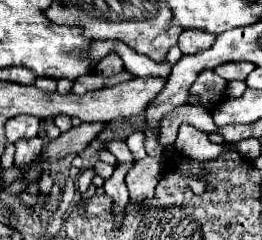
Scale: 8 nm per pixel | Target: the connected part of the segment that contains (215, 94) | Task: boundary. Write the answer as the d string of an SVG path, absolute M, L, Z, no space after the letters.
M202 71L191 86L190 93L200 99L200 105L206 111L212 113L220 103L226 101L226 93L224 93L226 87L228 83L220 79L214 71Z

